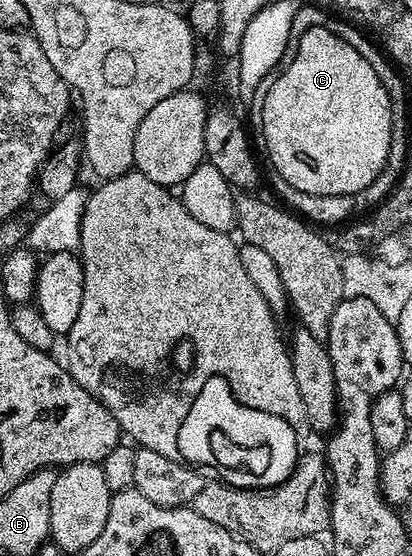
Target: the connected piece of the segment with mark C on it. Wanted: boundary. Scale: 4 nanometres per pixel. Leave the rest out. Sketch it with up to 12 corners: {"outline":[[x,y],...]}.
{"outline":[[308,28],[265,102],[288,184],[356,194],[392,108],[375,70]]}

